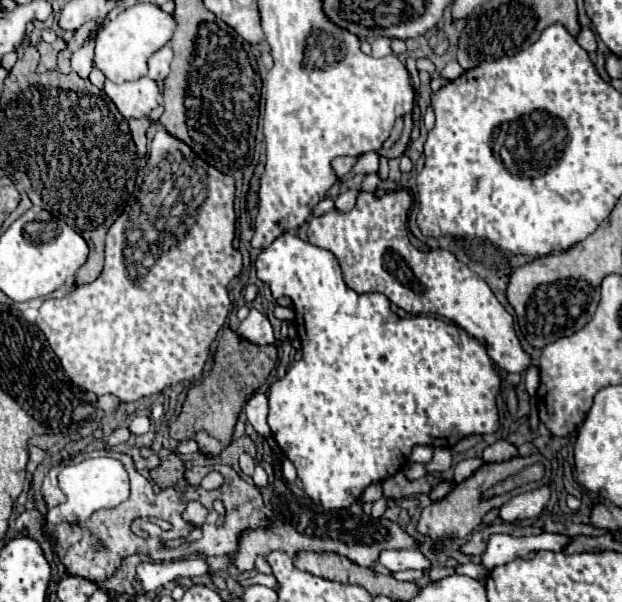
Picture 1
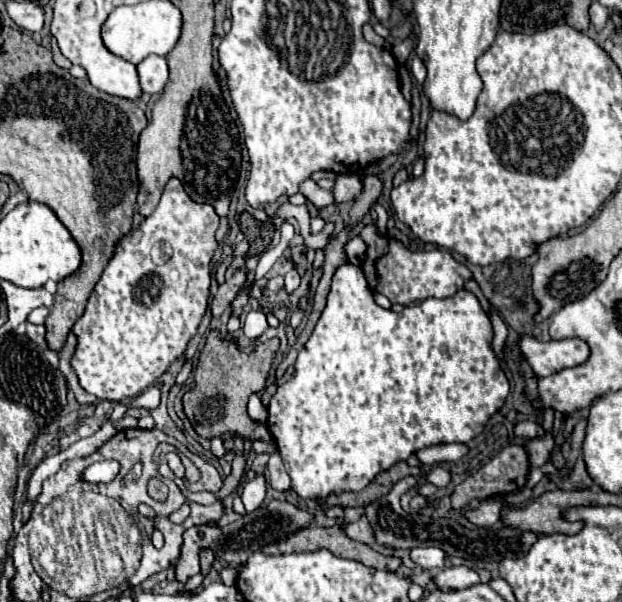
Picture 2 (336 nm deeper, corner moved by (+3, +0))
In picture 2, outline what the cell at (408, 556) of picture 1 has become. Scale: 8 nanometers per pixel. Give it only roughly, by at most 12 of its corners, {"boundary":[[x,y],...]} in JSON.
{"boundary":[[414,548],[410,558],[426,568],[442,568],[440,548]]}

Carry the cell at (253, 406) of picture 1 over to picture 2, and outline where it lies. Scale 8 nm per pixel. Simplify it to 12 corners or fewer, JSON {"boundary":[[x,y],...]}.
{"boundary":[[258,394],[250,396],[248,414],[256,422],[266,422],[268,410]]}

